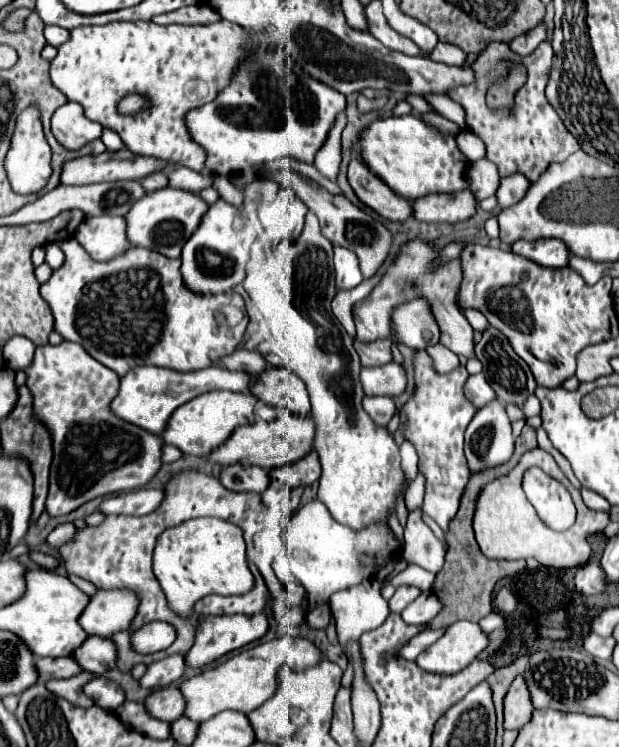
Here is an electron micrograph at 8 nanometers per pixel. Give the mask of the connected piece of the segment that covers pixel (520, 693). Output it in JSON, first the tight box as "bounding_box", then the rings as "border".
{"bounding_box":[504,676,534,730],"border":[[[518,676],[504,700],[504,728],[506,730],[520,730],[532,718],[534,704],[528,692],[528,686],[522,676]]]}

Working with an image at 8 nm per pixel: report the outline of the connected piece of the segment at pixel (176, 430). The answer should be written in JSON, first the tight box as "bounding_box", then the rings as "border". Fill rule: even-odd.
{"bounding_box":[162,392,258,456],"border":[[[208,392],[202,396],[196,396],[194,400],[180,406],[168,420],[162,440],[164,444],[172,444],[180,448],[184,454],[190,456],[204,456],[212,452],[216,446],[220,446],[236,426],[242,426],[244,422],[254,420],[254,406],[258,398],[252,392]]]}

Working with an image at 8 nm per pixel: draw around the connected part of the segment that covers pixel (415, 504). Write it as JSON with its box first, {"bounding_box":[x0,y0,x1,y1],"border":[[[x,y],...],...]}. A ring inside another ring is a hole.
{"bounding_box":[406,482,424,510],"border":[[[412,482],[406,492],[406,508],[414,510],[420,508],[424,500],[424,482]]]}

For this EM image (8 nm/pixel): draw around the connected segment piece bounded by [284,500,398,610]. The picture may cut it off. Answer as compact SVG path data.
M312 500L296 512L296 516L290 520L284 540L286 540L290 572L296 576L296 580L306 590L304 608L308 608L308 610L316 608L320 604L326 604L334 592L356 586L368 576L368 570L358 560L358 556L362 552L374 554L378 558L378 564L376 564L376 570L378 570L398 550L398 542L388 526L376 524L376 526L364 528L356 534L356 532L348 530L348 526L338 524L320 500Z

